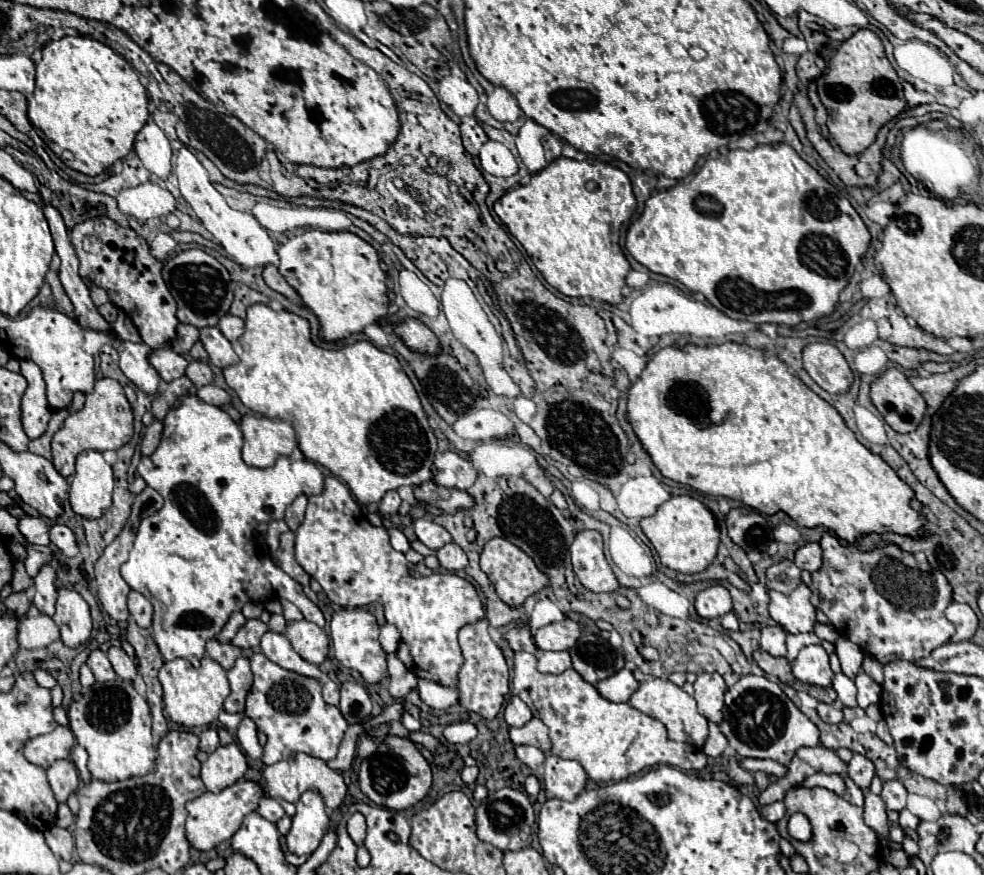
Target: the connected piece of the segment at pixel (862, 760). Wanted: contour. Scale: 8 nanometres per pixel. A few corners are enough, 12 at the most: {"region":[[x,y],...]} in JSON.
{"region":[[854,753],[848,775],[864,791],[874,777],[874,763]]}

